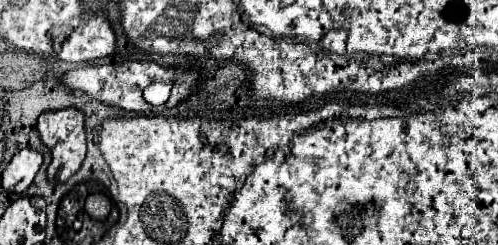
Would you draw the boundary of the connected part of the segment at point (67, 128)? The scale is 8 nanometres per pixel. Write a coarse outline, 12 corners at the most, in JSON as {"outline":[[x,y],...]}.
{"outline":[[42,112],[38,134],[52,150],[48,180],[66,182],[84,162],[84,114]]}

